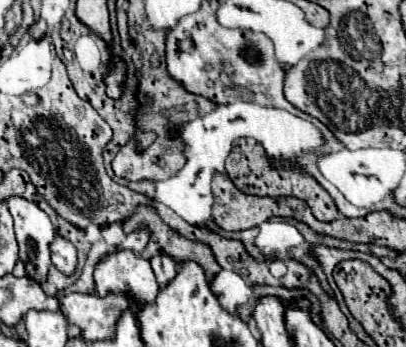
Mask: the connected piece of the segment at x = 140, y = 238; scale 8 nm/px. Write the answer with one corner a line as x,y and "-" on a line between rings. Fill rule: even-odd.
137,230
133,234
129,234
123,244
119,246
119,250
131,250
135,254
141,254
141,250
145,248
145,242
149,240
149,234
145,234
145,230

